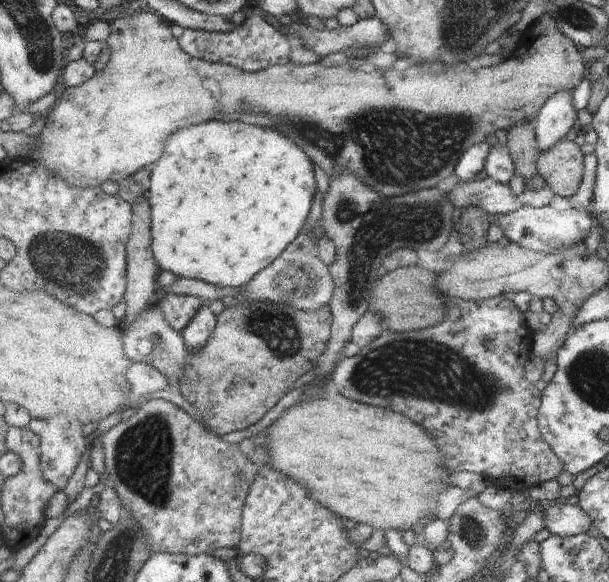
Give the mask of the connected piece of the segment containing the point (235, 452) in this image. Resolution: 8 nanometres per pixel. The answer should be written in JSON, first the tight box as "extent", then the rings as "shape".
{"extent":[102,398,264,556],"shape":[[[156,398],[148,400],[133,416],[126,418],[120,422],[118,426],[114,426],[108,430],[102,438],[104,444],[106,471],[108,474],[109,485],[114,487],[116,492],[124,501],[125,510],[137,521],[142,530],[148,536],[150,542],[150,552],[153,555],[161,551],[168,554],[188,554],[188,556],[200,556],[201,554],[209,554],[216,548],[238,549],[243,542],[243,515],[246,508],[246,502],[250,497],[250,492],[260,475],[264,464],[258,464],[254,458],[246,456],[246,452],[242,450],[241,444],[230,444],[226,440],[222,440],[222,436],[212,432],[208,432],[205,425],[200,424],[196,418],[193,418],[186,410],[180,408],[178,404],[164,398]]]}

